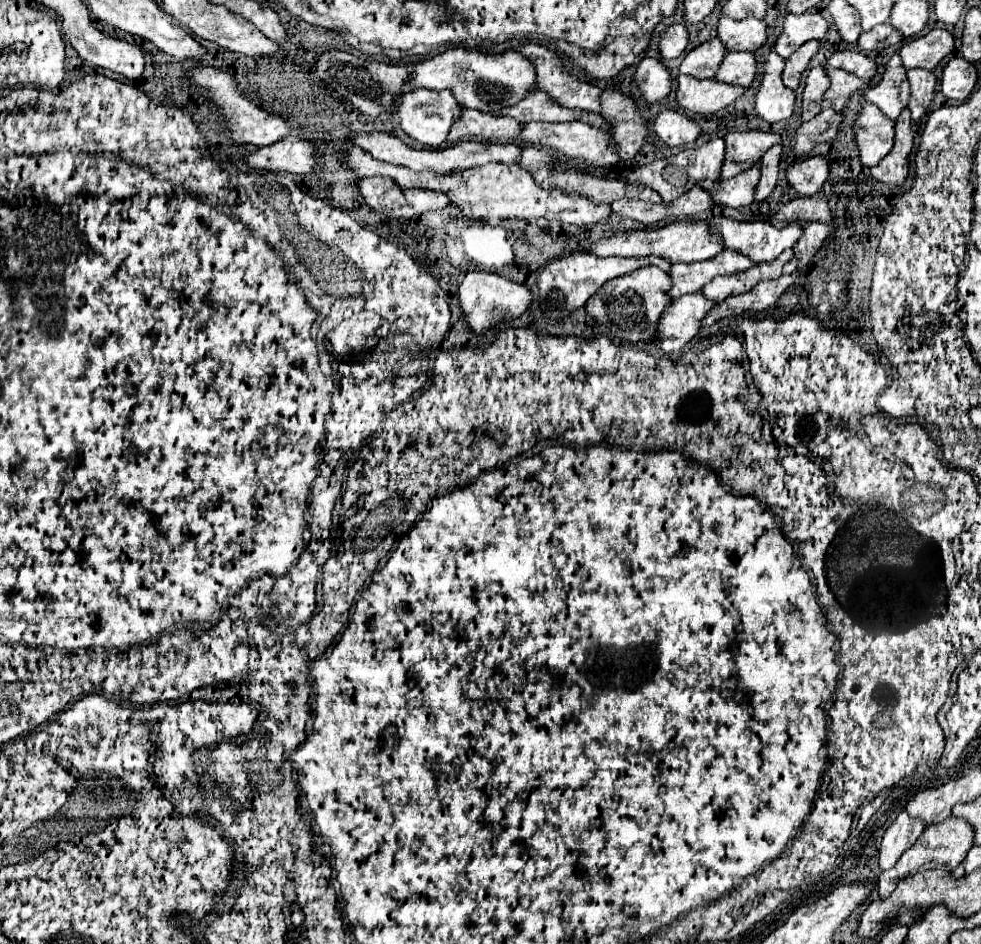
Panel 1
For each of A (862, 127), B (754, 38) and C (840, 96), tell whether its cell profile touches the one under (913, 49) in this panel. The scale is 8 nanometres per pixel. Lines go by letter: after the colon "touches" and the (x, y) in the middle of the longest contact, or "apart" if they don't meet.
A: apart
B: apart
C: apart

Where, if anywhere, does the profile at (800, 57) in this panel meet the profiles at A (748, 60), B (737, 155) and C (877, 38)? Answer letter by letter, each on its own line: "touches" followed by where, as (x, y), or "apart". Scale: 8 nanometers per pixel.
A: apart
B: apart
C: apart

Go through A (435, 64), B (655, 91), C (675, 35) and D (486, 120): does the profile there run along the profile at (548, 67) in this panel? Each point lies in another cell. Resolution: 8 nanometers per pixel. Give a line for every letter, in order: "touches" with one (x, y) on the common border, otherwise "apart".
A: touches (531, 63)
B: apart
C: apart
D: apart

